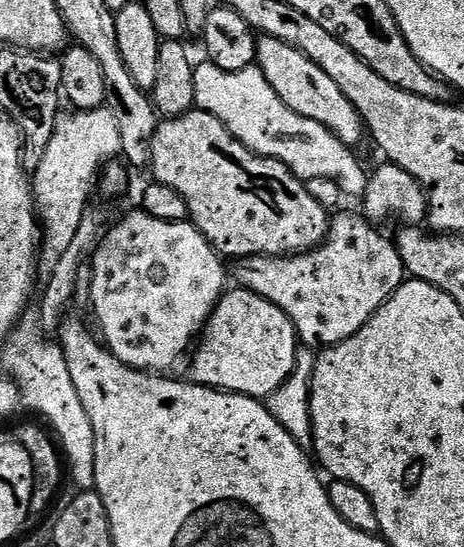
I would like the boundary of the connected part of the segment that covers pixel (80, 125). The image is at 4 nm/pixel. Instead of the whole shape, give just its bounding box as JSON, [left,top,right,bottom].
[33,106,122,276]

